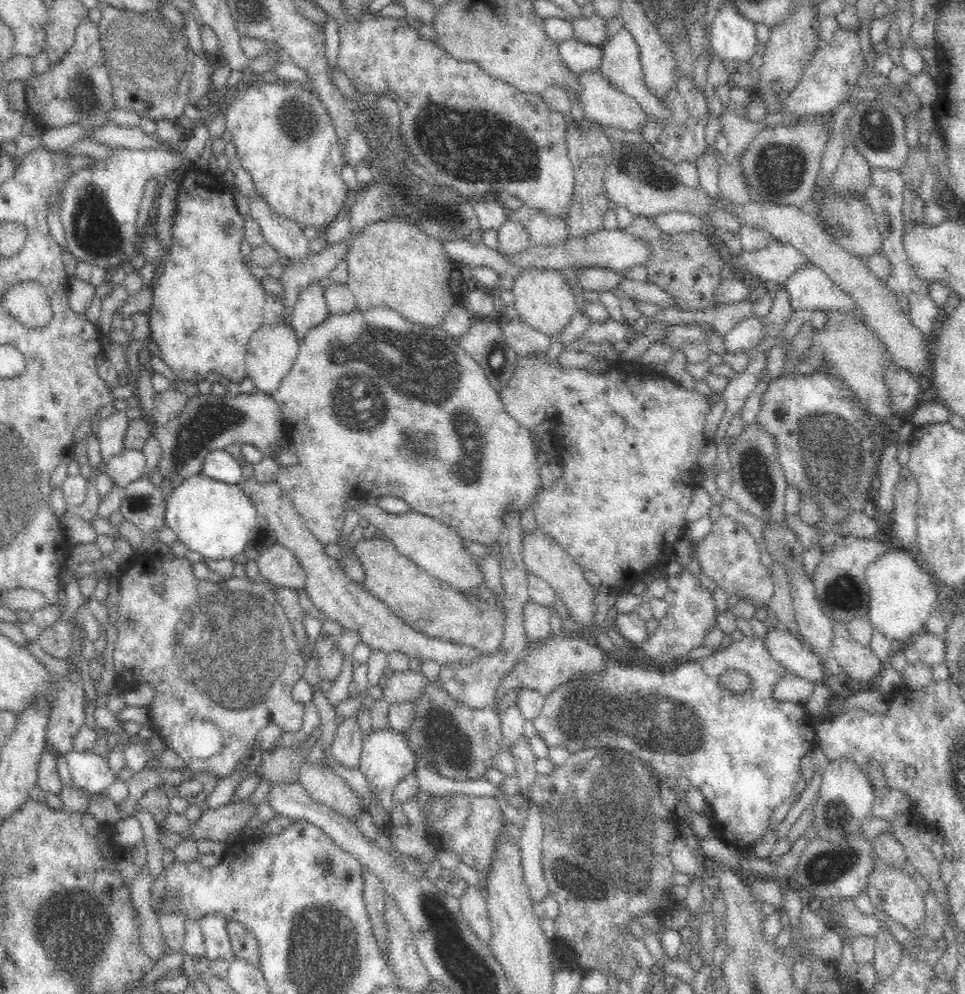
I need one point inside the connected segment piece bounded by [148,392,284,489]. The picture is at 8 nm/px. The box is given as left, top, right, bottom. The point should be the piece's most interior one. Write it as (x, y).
(208, 422)

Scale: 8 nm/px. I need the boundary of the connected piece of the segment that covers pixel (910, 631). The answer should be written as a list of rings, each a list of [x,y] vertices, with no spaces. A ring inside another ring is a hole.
[[[906,550],[887,552],[866,570],[870,589],[869,612],[866,618],[890,640],[911,641],[923,631],[932,610],[938,604],[938,583],[926,567]]]

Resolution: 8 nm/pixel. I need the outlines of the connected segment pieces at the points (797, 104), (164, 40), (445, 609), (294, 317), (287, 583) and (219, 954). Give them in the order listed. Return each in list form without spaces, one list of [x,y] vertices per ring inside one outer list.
[[[839,27],[833,36],[824,41],[811,66],[804,72],[796,88],[792,90],[778,113],[816,113],[831,115],[856,90],[858,80],[865,70],[864,50],[855,30]]]
[[[101,3],[97,5],[102,9],[102,20],[97,28],[99,29],[105,66],[110,75],[113,108],[134,110],[141,119],[170,120],[177,123],[190,103],[188,92],[194,57],[189,51],[187,37],[174,28],[168,19],[161,16],[161,13],[138,14],[128,10],[118,10],[116,7]]]
[[[375,535],[361,540],[353,552],[364,565],[364,588],[413,629],[450,644],[467,646],[481,658],[500,652],[504,642],[505,608],[503,603],[496,601],[496,593],[485,581],[469,591],[458,589],[430,576],[428,571],[396,549],[392,542]]]
[[[311,284],[299,294],[289,322],[299,340],[329,315],[325,292],[321,285]]]
[[[277,543],[273,548],[264,550],[256,562],[260,574],[274,586],[295,591],[305,588],[306,572],[298,557],[288,548]]]
[[[222,915],[206,916],[199,921],[202,937],[204,937],[204,960],[232,961],[234,959],[226,931],[226,919]]]

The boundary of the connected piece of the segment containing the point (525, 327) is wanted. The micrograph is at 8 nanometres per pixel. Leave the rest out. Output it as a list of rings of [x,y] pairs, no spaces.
[[[522,317],[510,319],[501,324],[506,341],[516,354],[529,355],[534,351],[543,351],[550,347],[550,335],[532,328]]]

